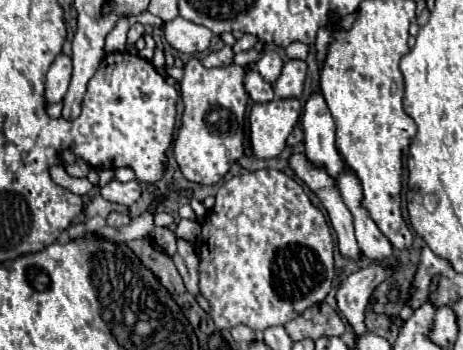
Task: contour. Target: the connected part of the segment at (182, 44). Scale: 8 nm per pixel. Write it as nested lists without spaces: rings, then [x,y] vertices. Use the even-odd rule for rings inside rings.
[[[176,17],[164,23],[162,29],[164,29],[166,41],[176,51],[182,51],[188,55],[206,51],[210,45],[210,37],[212,37],[210,29],[204,29],[202,25],[196,25],[192,21],[184,21],[184,17]]]

